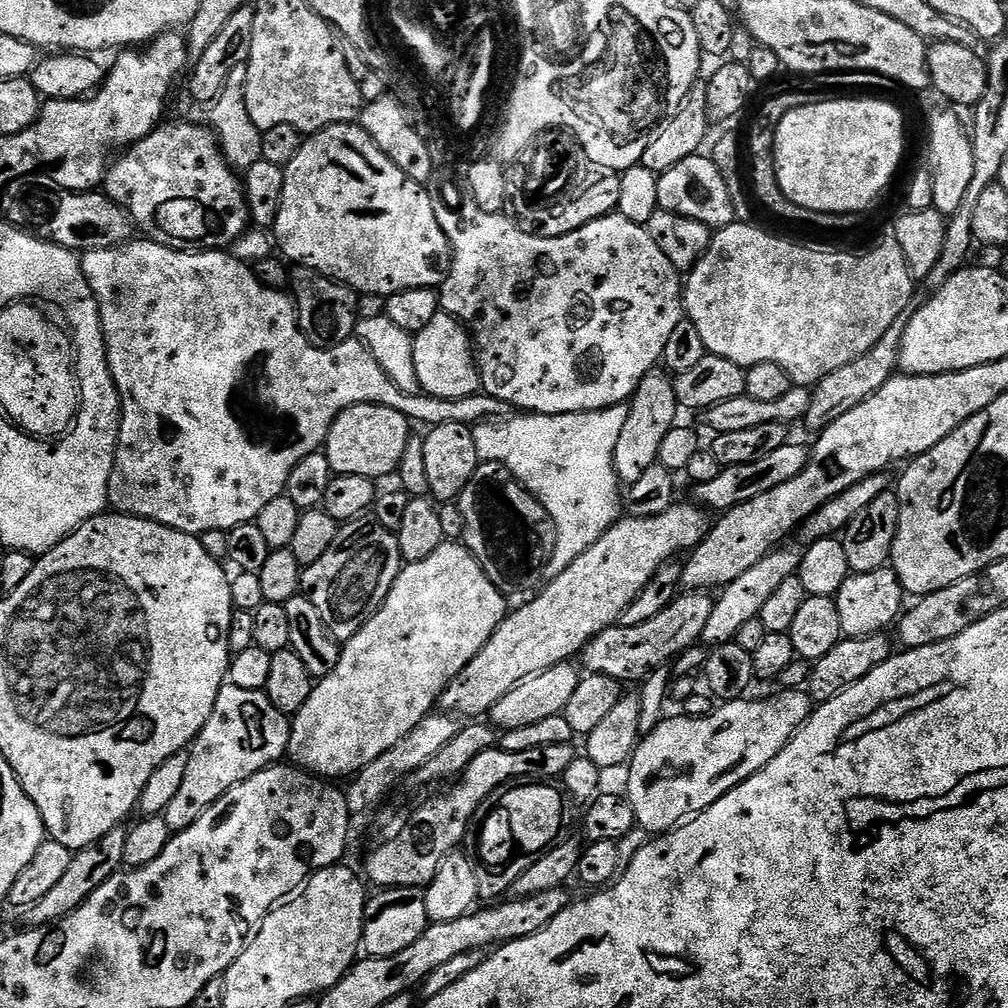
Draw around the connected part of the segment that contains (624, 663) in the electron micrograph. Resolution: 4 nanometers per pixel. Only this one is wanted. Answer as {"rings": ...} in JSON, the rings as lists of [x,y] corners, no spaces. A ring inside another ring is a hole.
{"rings":[[[685,591],[677,595],[662,614],[641,622],[639,626],[613,626],[599,632],[589,644],[584,645],[583,667],[588,667],[589,673],[609,676],[621,682],[643,682],[656,668],[676,660],[680,653],[701,639],[714,606],[715,599],[707,591]]]}

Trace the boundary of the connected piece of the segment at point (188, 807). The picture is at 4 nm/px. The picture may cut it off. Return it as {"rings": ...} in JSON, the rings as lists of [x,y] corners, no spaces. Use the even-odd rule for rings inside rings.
{"rings":[[[225,683],[214,702],[214,714],[210,714],[206,726],[202,726],[190,745],[182,786],[162,813],[169,833],[186,830],[234,786],[246,782],[246,778],[263,768],[283,761],[288,754],[291,733],[291,719],[274,707],[267,692],[242,690]]]}

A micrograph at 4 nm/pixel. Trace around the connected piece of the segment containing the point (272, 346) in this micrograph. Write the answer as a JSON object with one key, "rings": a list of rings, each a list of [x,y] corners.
{"rings":[[[136,238],[113,248],[83,253],[80,265],[86,282],[90,282],[100,304],[108,365],[114,374],[114,382],[120,395],[120,441],[116,444],[116,461],[108,483],[108,502],[117,513],[125,516],[141,516],[162,526],[170,526],[174,530],[182,530],[186,534],[199,537],[206,530],[229,532],[234,526],[251,524],[258,514],[262,514],[262,509],[269,502],[274,502],[274,498],[284,495],[290,470],[294,470],[294,466],[298,466],[298,462],[302,462],[306,454],[314,454],[323,449],[324,442],[330,434],[330,426],[334,426],[338,414],[359,404],[386,406],[390,410],[398,410],[398,414],[402,414],[410,422],[425,420],[425,425],[434,428],[443,424],[475,426],[484,421],[507,420],[513,415],[514,409],[511,404],[483,391],[453,400],[425,396],[420,392],[406,394],[406,390],[398,390],[398,386],[390,382],[386,370],[378,366],[378,358],[374,358],[374,354],[370,354],[370,350],[358,338],[342,342],[336,348],[314,347],[300,331],[300,319],[296,317],[296,301],[291,295],[278,288],[268,288],[245,261],[236,259],[235,255],[227,251],[179,252],[155,244],[147,238]]]}

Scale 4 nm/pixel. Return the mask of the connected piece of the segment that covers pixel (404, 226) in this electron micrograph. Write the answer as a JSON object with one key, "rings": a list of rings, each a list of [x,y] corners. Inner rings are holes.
{"rings":[[[359,123],[332,124],[321,132],[311,133],[298,150],[298,154],[294,154],[294,158],[284,168],[284,177],[286,186],[282,190],[282,206],[278,210],[274,240],[279,251],[280,248],[284,251],[282,256],[285,261],[293,260],[291,263],[301,268],[313,268],[323,276],[330,276],[333,280],[340,281],[357,294],[380,295],[385,298],[398,294],[402,290],[439,289],[448,277],[448,271],[452,268],[452,244],[442,230],[442,226],[438,226],[438,217],[434,214],[432,205],[433,193],[427,192],[429,189],[425,185],[406,178],[406,174],[402,174],[402,170],[398,170],[398,166],[394,166],[394,162],[390,162],[390,158],[386,158],[382,150],[378,150],[374,138],[370,138],[370,134],[366,134],[366,130],[361,128]]]}

